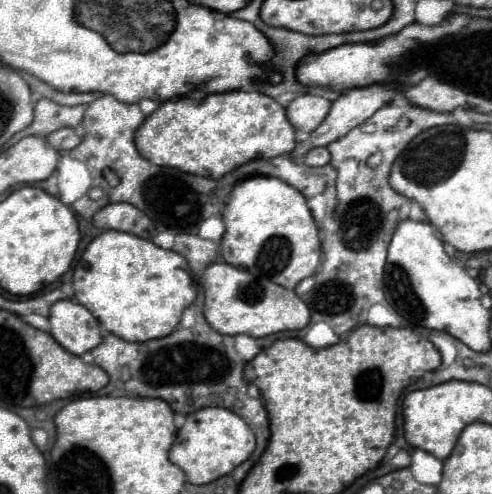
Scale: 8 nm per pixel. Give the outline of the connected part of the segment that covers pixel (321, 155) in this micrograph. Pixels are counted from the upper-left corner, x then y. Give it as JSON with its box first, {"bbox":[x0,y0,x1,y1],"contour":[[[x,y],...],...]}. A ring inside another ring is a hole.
{"bbox":[304,147,330,167],"contour":[[[314,147],[314,149],[310,149],[310,151],[306,153],[306,157],[304,157],[304,163],[310,165],[310,167],[322,167],[322,165],[326,165],[328,161],[330,161],[330,153],[328,153],[326,147]]]}

